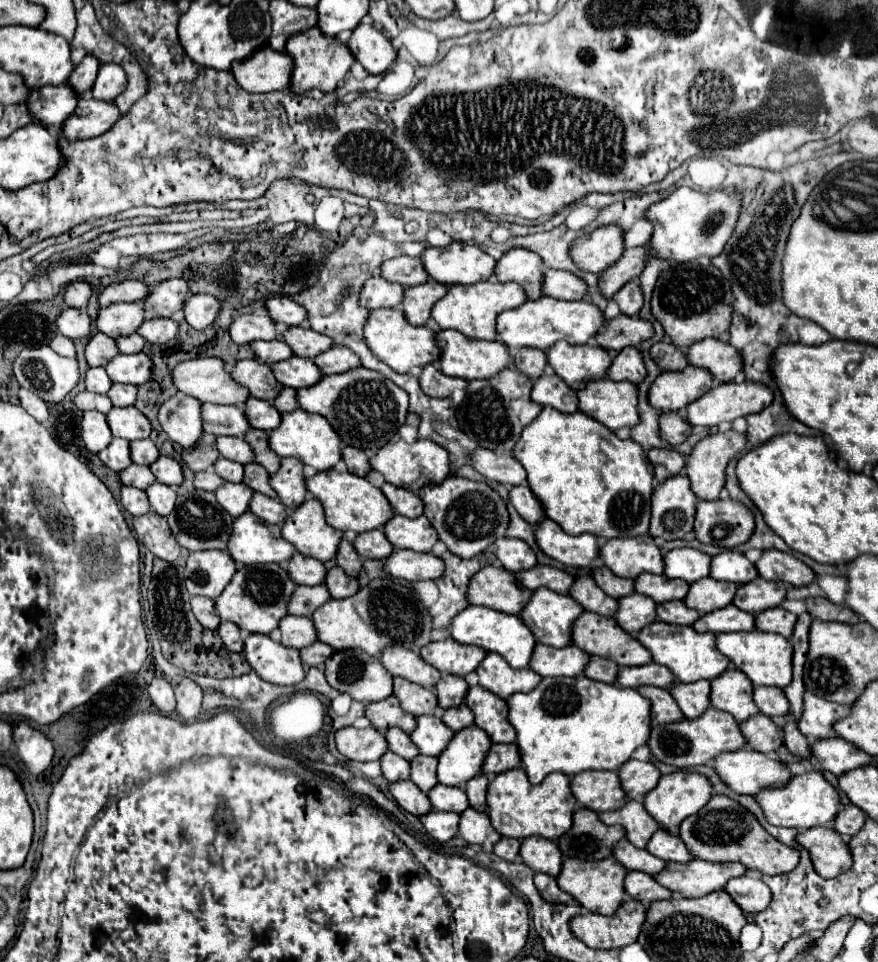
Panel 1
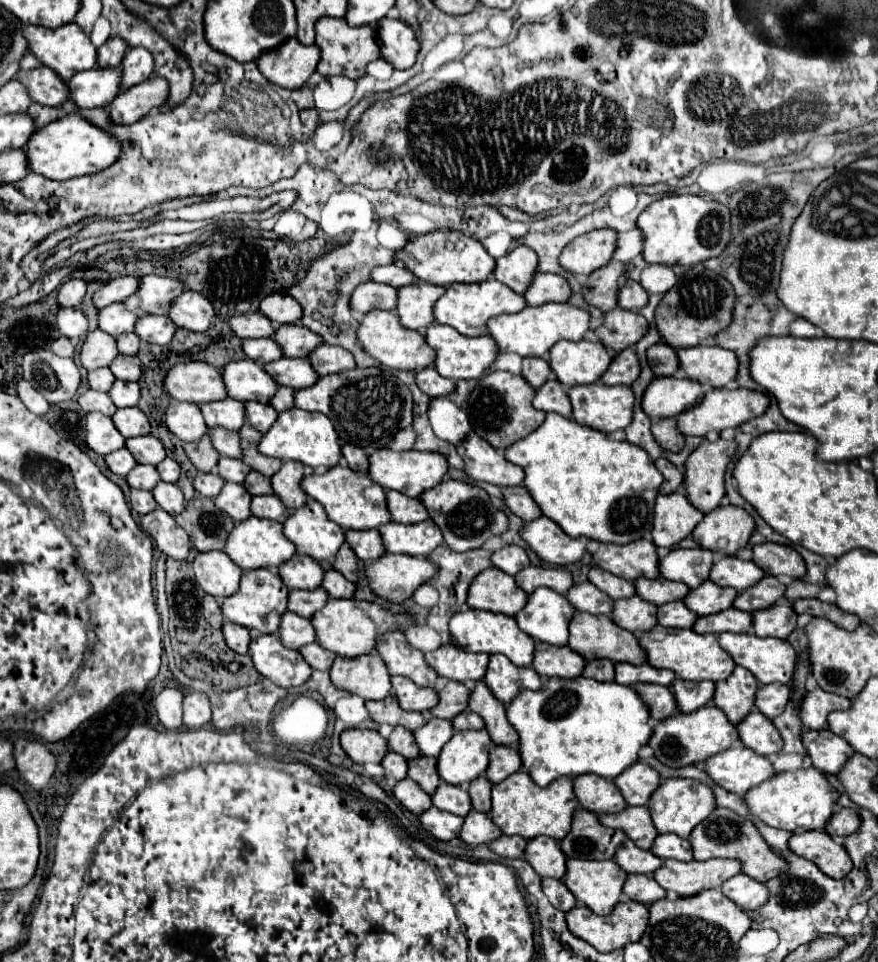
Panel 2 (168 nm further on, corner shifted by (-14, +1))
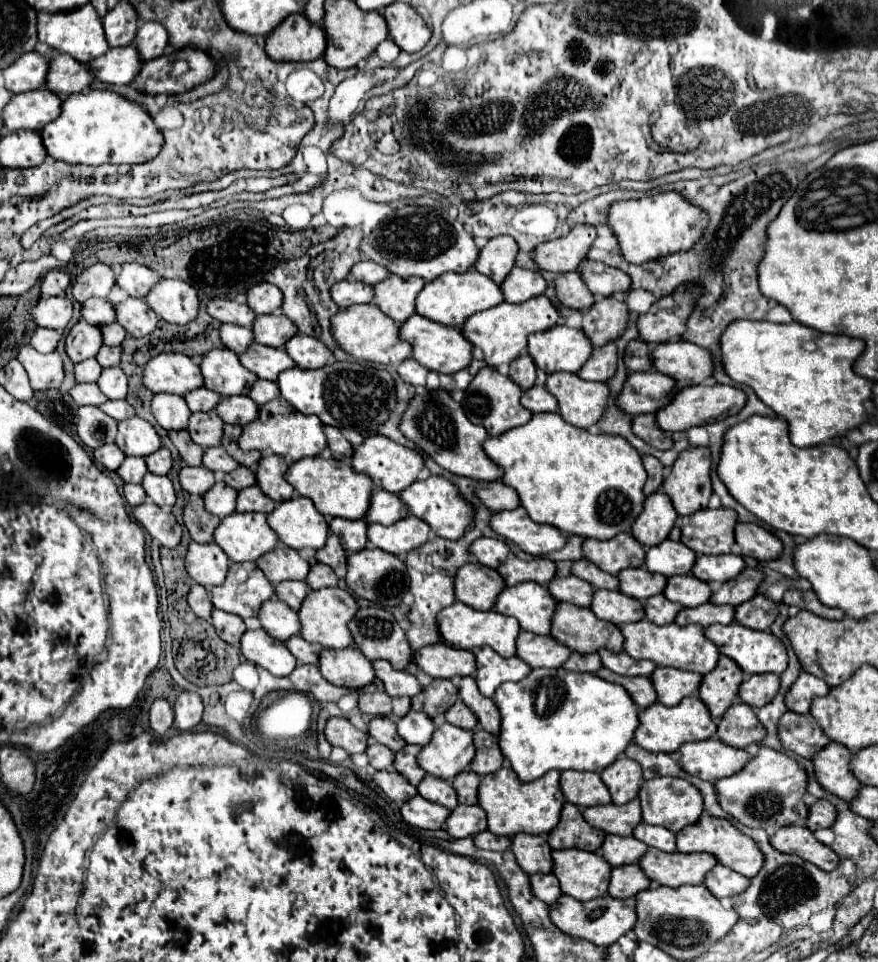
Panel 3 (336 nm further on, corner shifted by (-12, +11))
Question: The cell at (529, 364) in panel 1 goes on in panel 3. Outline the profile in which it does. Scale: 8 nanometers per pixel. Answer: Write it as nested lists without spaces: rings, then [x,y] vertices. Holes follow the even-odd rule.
[[[522,353],[510,363],[510,377],[526,391],[534,385],[536,381],[536,363],[528,353]]]

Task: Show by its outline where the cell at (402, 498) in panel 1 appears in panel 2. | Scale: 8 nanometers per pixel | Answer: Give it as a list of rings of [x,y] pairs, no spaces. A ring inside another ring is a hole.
[[[398,491],[386,493],[386,505],[392,515],[392,521],[402,523],[402,525],[414,525],[428,517],[424,505],[418,503],[418,499],[410,499]]]

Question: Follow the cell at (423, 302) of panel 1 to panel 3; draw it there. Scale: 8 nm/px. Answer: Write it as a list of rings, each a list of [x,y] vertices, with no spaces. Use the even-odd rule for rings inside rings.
[[[390,275],[388,279],[374,285],[374,303],[394,321],[404,323],[416,313],[416,297],[424,287],[424,279]]]

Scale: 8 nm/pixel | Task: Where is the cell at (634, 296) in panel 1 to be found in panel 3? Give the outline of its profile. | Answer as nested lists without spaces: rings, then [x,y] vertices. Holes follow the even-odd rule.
[[[584,261],[582,277],[588,285],[588,289],[598,297],[612,297],[612,295],[624,295],[632,287],[632,279],[628,273],[620,269],[612,269],[604,263],[588,263]]]

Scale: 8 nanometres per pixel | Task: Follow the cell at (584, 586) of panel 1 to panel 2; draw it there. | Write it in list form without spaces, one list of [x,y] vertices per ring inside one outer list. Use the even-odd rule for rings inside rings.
[[[588,581],[572,585],[566,593],[566,599],[570,601],[570,605],[574,605],[576,611],[586,611],[592,615],[610,615],[614,603],[606,593],[602,593]]]

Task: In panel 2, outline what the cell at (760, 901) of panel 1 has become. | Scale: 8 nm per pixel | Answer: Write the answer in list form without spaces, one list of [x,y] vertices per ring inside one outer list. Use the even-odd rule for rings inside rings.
[[[738,873],[734,877],[730,877],[724,885],[722,885],[722,893],[734,901],[738,907],[742,909],[758,909],[762,907],[762,903],[768,901],[768,889],[764,883],[758,883],[750,877],[746,877],[744,873]]]

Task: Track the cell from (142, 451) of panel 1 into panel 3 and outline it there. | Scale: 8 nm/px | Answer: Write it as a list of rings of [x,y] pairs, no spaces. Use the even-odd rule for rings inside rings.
[[[132,417],[128,421],[118,423],[116,445],[126,455],[136,455],[136,457],[148,457],[162,447],[156,429],[140,417]]]

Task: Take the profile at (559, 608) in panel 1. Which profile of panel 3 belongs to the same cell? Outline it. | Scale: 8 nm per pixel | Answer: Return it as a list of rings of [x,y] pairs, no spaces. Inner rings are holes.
[[[528,581],[514,587],[506,587],[500,593],[494,609],[498,613],[516,617],[524,631],[536,635],[550,635],[556,605],[556,599],[544,585]]]

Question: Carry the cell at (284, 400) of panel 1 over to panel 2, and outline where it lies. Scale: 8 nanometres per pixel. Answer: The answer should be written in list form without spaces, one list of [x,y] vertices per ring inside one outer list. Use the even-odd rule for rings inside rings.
[[[278,387],[278,391],[274,393],[274,399],[270,399],[270,405],[278,413],[294,407],[294,389],[290,389],[290,387]]]

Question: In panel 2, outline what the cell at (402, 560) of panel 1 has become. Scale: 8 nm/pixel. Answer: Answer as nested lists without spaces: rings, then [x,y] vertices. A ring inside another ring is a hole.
[[[386,553],[372,565],[366,565],[364,573],[374,595],[390,603],[404,603],[418,585],[426,583],[436,573],[436,567],[426,557]]]

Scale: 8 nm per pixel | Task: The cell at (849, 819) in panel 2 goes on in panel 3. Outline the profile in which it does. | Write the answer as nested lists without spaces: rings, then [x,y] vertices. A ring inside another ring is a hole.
[[[820,799],[818,803],[814,803],[814,805],[810,807],[808,827],[810,827],[812,831],[822,829],[822,827],[832,827],[832,825],[834,825],[834,821],[836,821],[836,817],[838,817],[836,807],[834,807],[830,801]]]

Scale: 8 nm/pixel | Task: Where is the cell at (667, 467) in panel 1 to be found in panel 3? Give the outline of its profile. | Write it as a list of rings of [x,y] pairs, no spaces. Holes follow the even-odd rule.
[[[644,455],[642,461],[644,461],[644,469],[648,473],[648,481],[644,485],[644,493],[650,495],[650,493],[656,493],[662,487],[662,481],[664,481],[664,465],[654,455]]]

